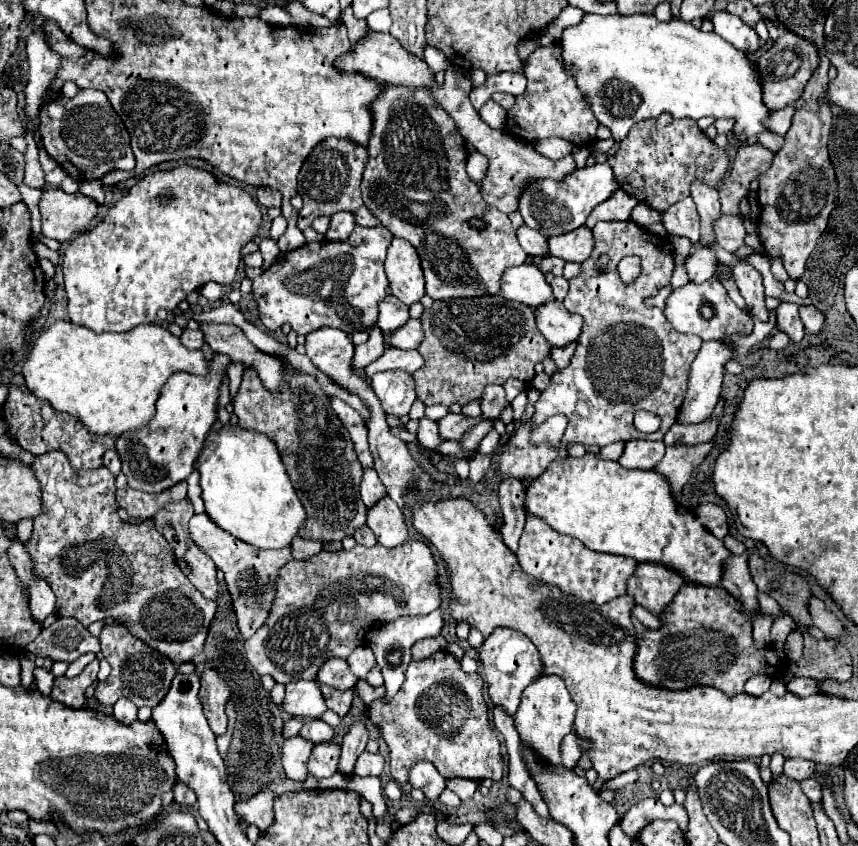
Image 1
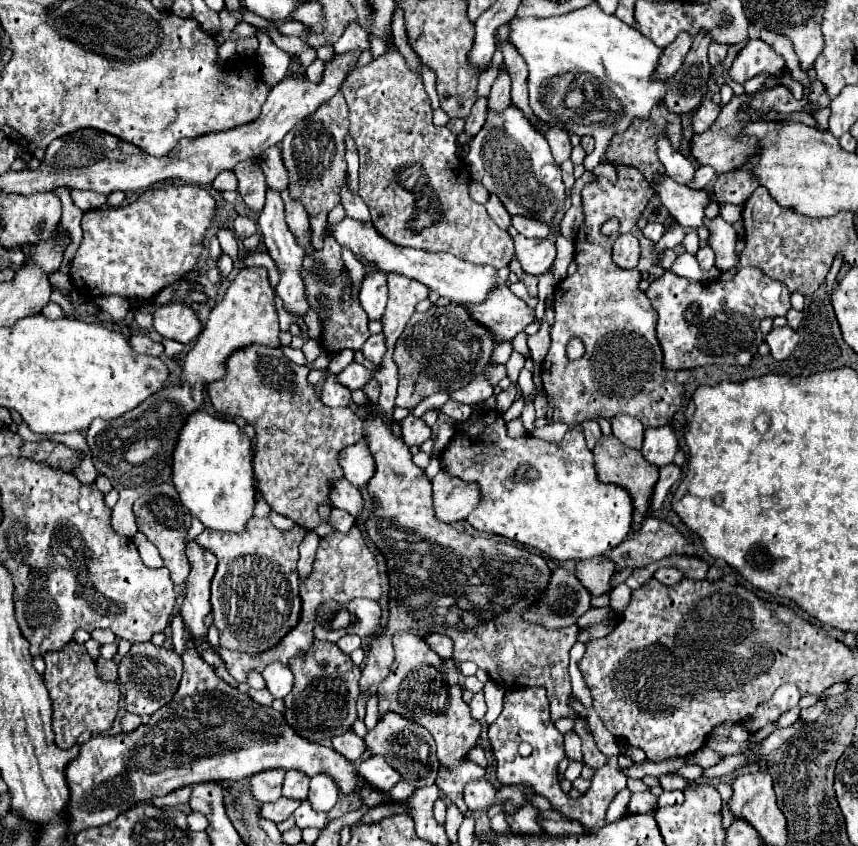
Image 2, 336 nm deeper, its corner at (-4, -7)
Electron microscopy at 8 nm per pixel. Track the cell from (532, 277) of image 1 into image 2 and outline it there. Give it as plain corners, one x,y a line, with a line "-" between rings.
346,217
338,225
326,223
324,237
334,237
338,241
338,245
350,249
360,263
366,261
366,263
374,265
378,271
382,271
386,275
388,273
398,273
398,275
416,279
416,281
424,283
428,289
434,289
436,293
448,297
454,303
460,303
460,305
462,303
464,305
482,303
488,297
488,293
492,291
492,287
498,285
494,267
464,263
464,259
448,255
448,253
434,253
434,251
410,249
410,247
394,245
388,239
384,239
370,221
368,223
360,223
360,221
354,221
350,217

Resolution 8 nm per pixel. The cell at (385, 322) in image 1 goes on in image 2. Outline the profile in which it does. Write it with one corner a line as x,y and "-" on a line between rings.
380,271
368,273
360,287
360,303
362,303
364,311
368,313
368,319
382,317
384,307
386,307
386,297
388,297
386,275

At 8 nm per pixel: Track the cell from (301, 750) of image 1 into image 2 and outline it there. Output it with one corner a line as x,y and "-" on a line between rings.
268,769
262,773
252,775
250,787
252,787
252,795
260,801
260,803
272,803
276,799
280,799
280,789
282,789
282,781
284,781
284,771
280,769

